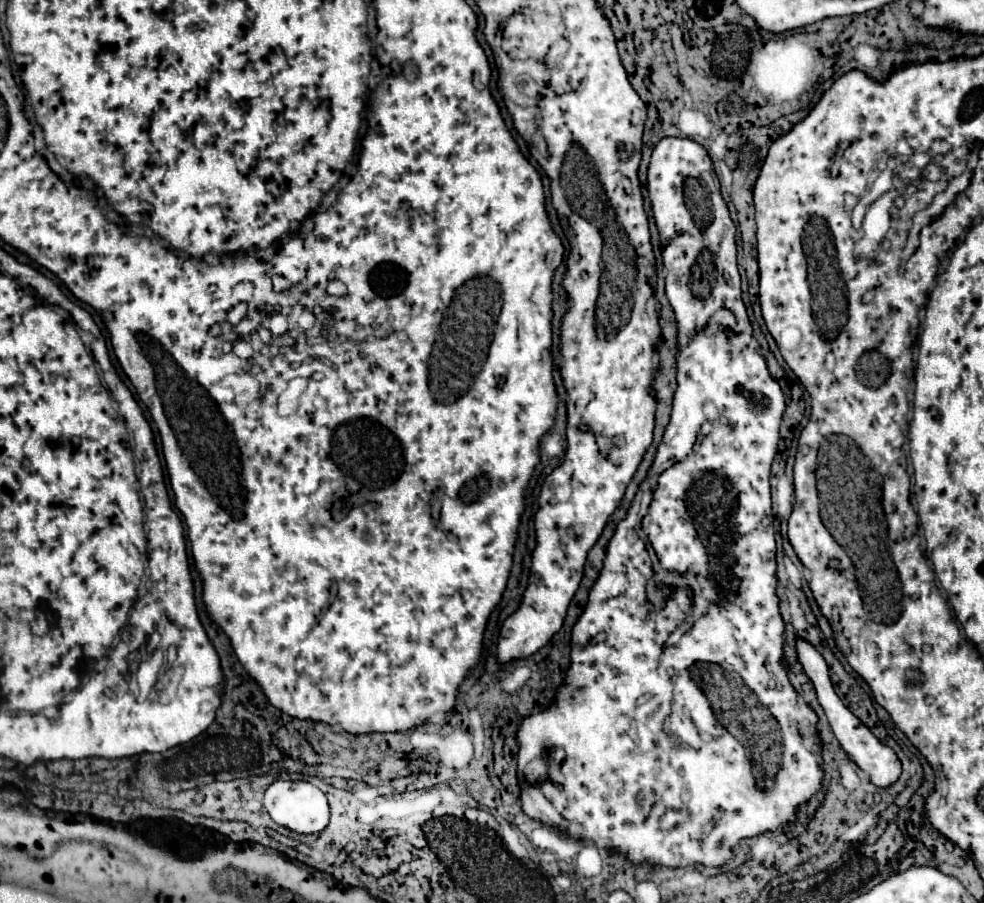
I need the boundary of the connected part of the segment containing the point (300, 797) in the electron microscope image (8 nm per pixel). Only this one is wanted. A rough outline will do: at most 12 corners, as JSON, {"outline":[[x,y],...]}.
{"outline":[[274,781],[264,807],[292,833],[320,833],[326,795],[308,781]]}

